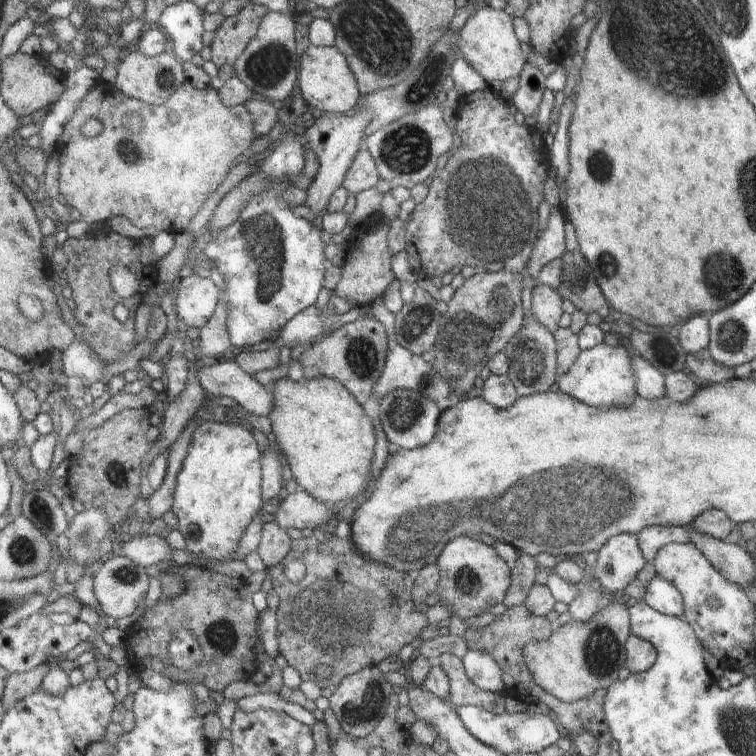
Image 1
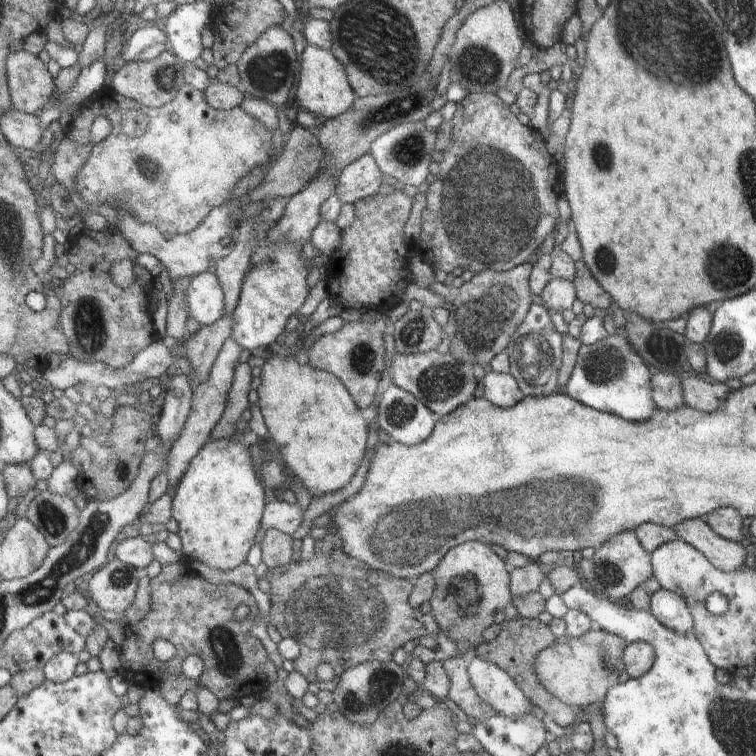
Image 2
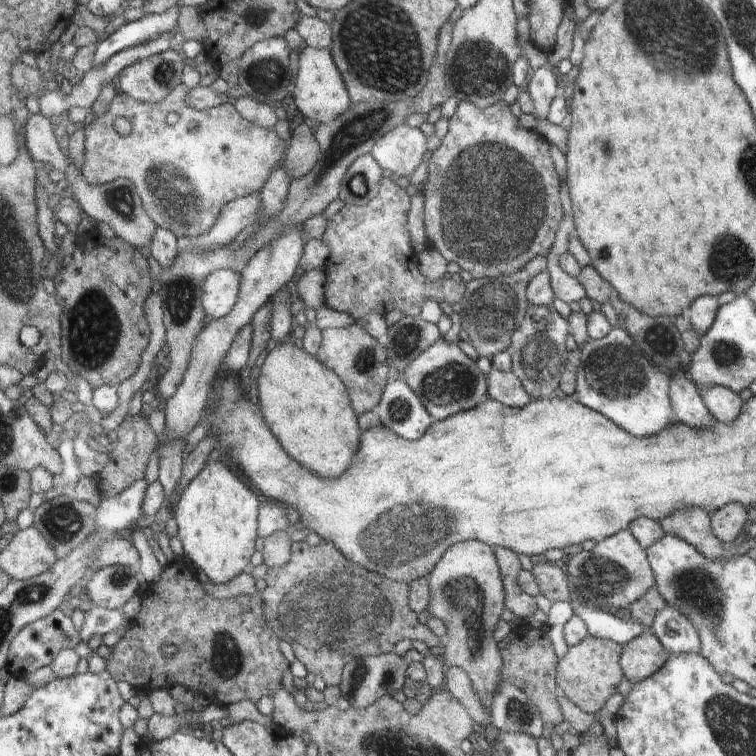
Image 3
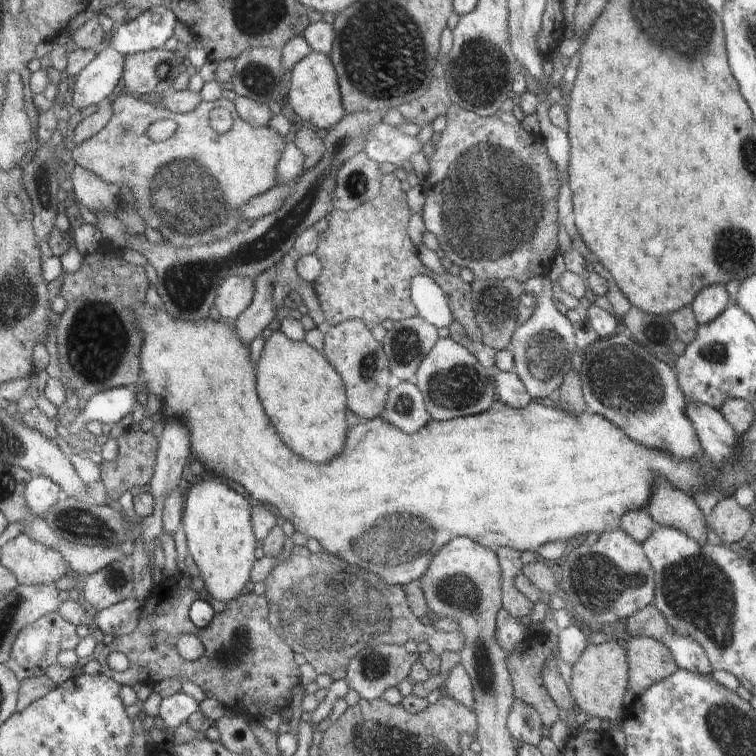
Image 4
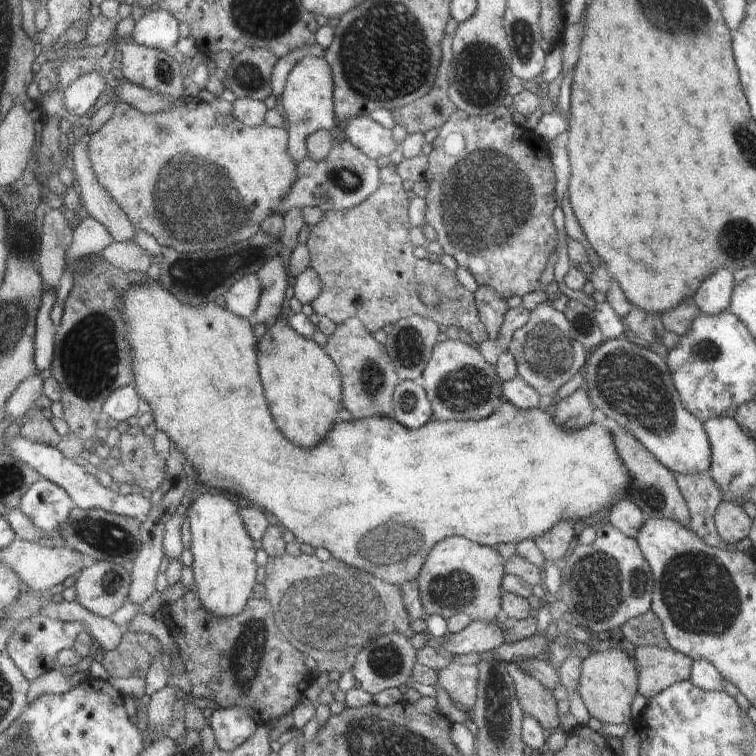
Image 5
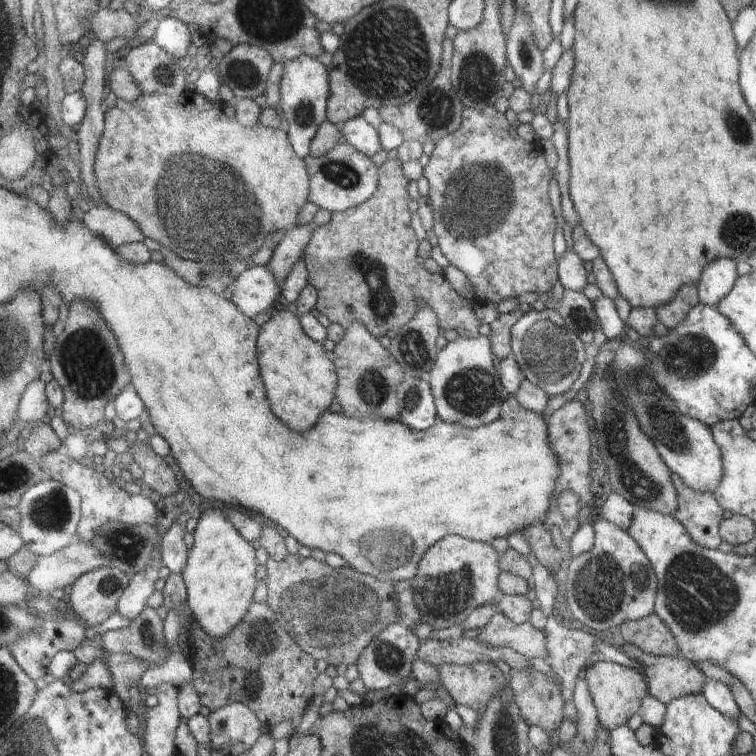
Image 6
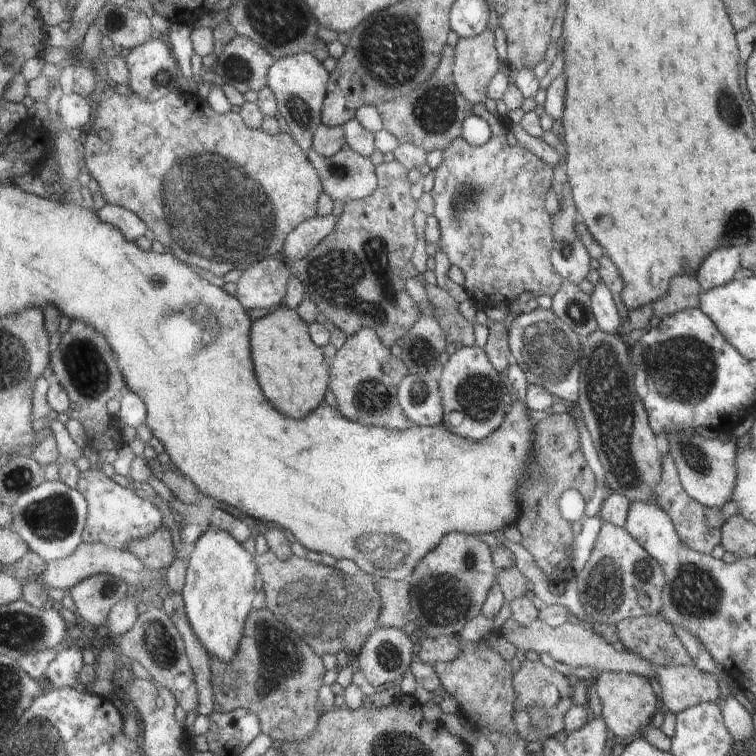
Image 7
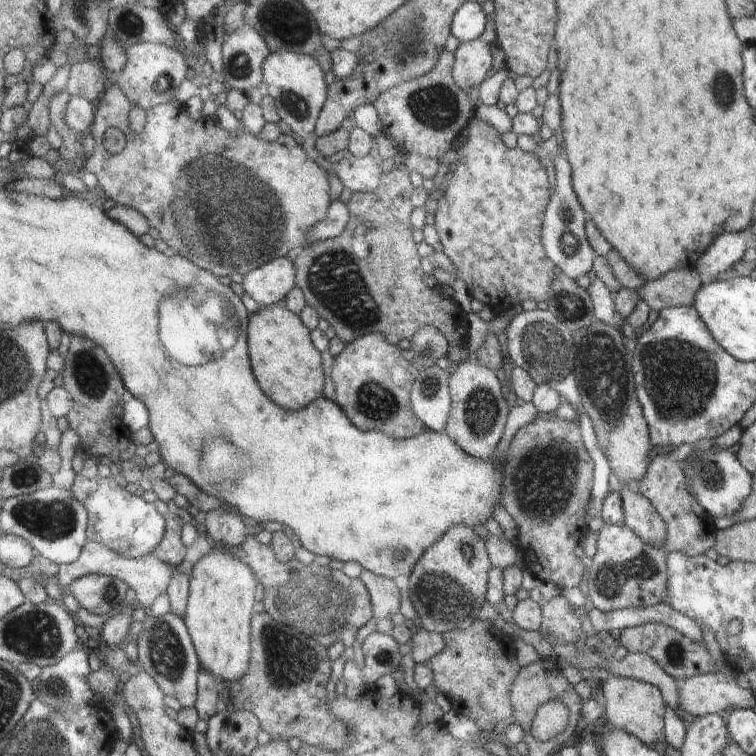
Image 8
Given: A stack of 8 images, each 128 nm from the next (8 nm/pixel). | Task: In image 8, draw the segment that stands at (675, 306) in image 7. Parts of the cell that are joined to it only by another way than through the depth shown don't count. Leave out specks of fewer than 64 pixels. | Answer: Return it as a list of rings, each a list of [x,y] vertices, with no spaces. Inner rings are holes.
[[[680,268],[645,282],[636,292],[651,310],[660,312],[671,306],[692,307],[703,282],[696,268]]]

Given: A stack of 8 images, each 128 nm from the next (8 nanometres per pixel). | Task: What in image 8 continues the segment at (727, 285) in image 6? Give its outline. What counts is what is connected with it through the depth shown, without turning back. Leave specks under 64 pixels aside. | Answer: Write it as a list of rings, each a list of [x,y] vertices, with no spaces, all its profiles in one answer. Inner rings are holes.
[[[725,232],[714,248],[708,248],[710,252],[700,256],[696,269],[703,281],[721,278],[725,270],[742,260],[746,249],[746,233]]]

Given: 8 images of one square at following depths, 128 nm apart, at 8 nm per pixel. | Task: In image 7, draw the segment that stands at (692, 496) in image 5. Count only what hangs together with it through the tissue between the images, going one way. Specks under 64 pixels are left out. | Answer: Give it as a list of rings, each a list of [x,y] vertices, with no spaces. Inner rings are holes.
[[[666,453],[661,458],[661,479],[653,490],[658,506],[669,515],[676,534],[683,544],[695,552],[710,555],[714,546],[721,544],[721,526],[725,520],[720,509],[705,507],[690,498],[680,482],[673,456]]]

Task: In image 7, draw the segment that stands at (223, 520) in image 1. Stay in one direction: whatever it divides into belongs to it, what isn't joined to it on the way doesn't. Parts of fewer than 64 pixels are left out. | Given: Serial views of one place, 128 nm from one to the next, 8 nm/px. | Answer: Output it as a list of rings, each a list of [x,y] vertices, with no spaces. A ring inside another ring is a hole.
[[[214,527],[198,538],[186,561],[182,596],[190,626],[212,659],[229,663],[237,655],[245,632],[245,619],[250,615],[256,594],[254,578],[257,566],[232,534]]]

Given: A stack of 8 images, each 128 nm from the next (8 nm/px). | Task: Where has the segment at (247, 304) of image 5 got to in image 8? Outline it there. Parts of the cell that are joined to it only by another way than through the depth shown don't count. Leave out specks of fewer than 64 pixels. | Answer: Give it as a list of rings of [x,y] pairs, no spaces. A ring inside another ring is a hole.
[[[278,257],[243,278],[245,293],[262,307],[282,303],[287,292],[295,287],[296,269],[287,257]]]

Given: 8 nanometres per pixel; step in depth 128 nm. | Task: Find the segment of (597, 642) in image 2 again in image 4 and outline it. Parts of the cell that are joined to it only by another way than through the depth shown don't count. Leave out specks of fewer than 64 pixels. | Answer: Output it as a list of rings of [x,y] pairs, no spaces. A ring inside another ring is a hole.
[[[611,638],[604,643],[596,645],[591,642],[584,649],[581,659],[571,668],[572,681],[568,685],[573,700],[580,707],[583,714],[589,717],[608,720],[610,736],[619,751],[623,753],[626,748],[626,736],[622,732],[622,698],[628,688],[628,665],[624,650],[620,650],[620,642]]]

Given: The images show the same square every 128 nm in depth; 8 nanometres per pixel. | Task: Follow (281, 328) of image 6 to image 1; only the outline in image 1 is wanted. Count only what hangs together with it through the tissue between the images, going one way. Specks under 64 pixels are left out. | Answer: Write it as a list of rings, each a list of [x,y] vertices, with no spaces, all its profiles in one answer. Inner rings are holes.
[[[286,376],[266,388],[271,388],[273,394],[273,407],[267,416],[272,422],[274,443],[285,464],[291,468],[290,475],[297,482],[299,490],[331,506],[358,494],[366,482],[366,472],[374,450],[374,428],[353,393],[344,388],[341,381],[323,376],[300,381]]]

